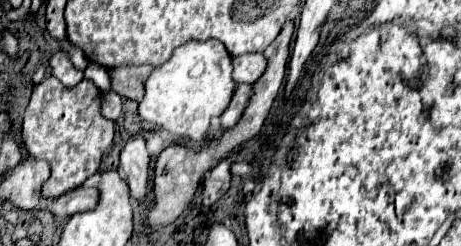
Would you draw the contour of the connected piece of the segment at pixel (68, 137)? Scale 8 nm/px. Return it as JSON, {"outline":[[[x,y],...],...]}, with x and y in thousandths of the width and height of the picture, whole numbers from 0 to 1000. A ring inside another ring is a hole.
{"outline":[[[108,305],[74,354],[43,557],[65,638],[100,654],[113,679],[113,711],[91,752],[91,793],[100,809],[134,801],[148,776],[169,768],[217,687],[226,622],[243,606],[247,492],[221,467],[217,386],[221,370],[191,321],[178,321],[161,354],[139,354],[117,305]]]}

